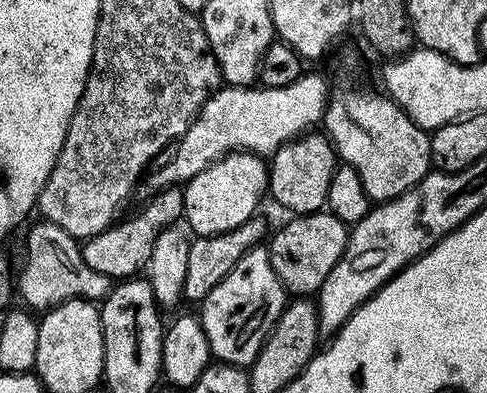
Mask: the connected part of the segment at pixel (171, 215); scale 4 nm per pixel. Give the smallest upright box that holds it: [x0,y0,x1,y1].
[81,185,185,279]

